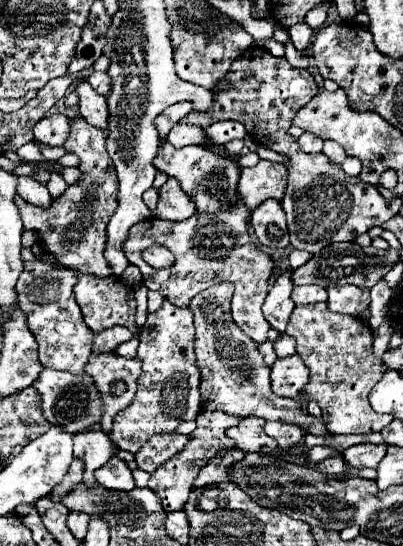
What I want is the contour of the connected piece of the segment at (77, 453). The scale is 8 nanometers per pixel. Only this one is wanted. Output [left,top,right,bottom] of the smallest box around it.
[74,431,135,489]

